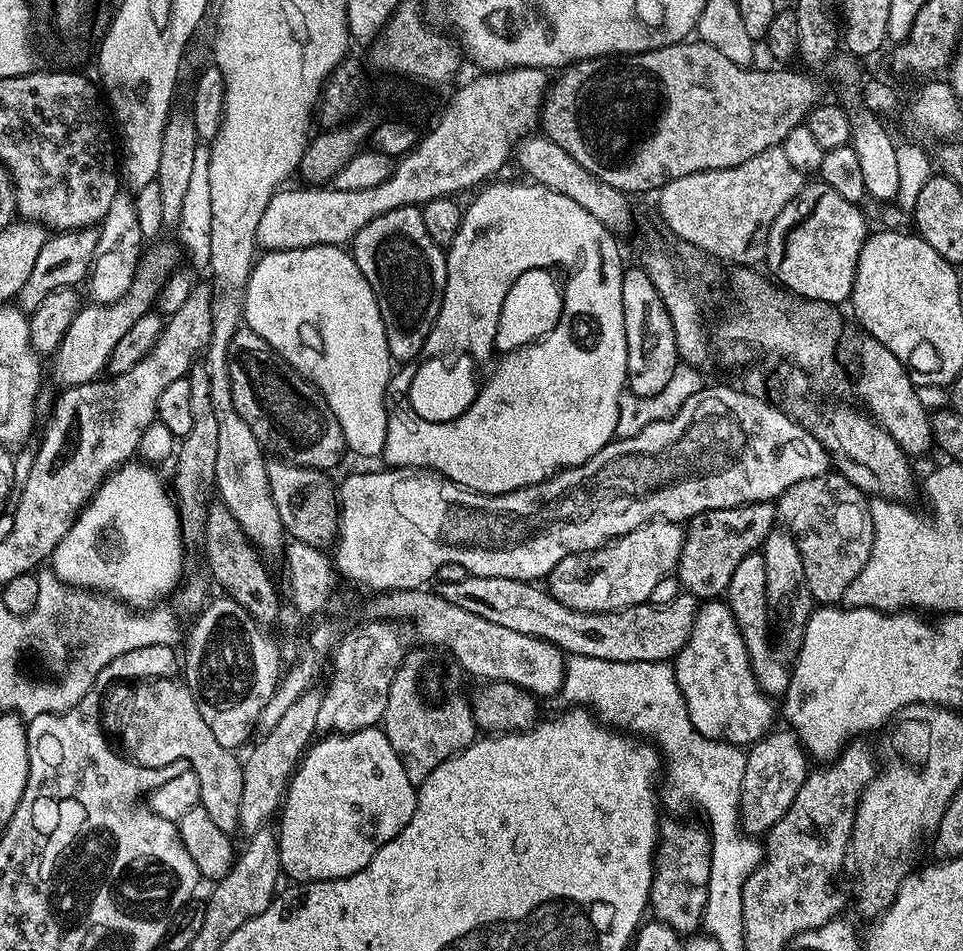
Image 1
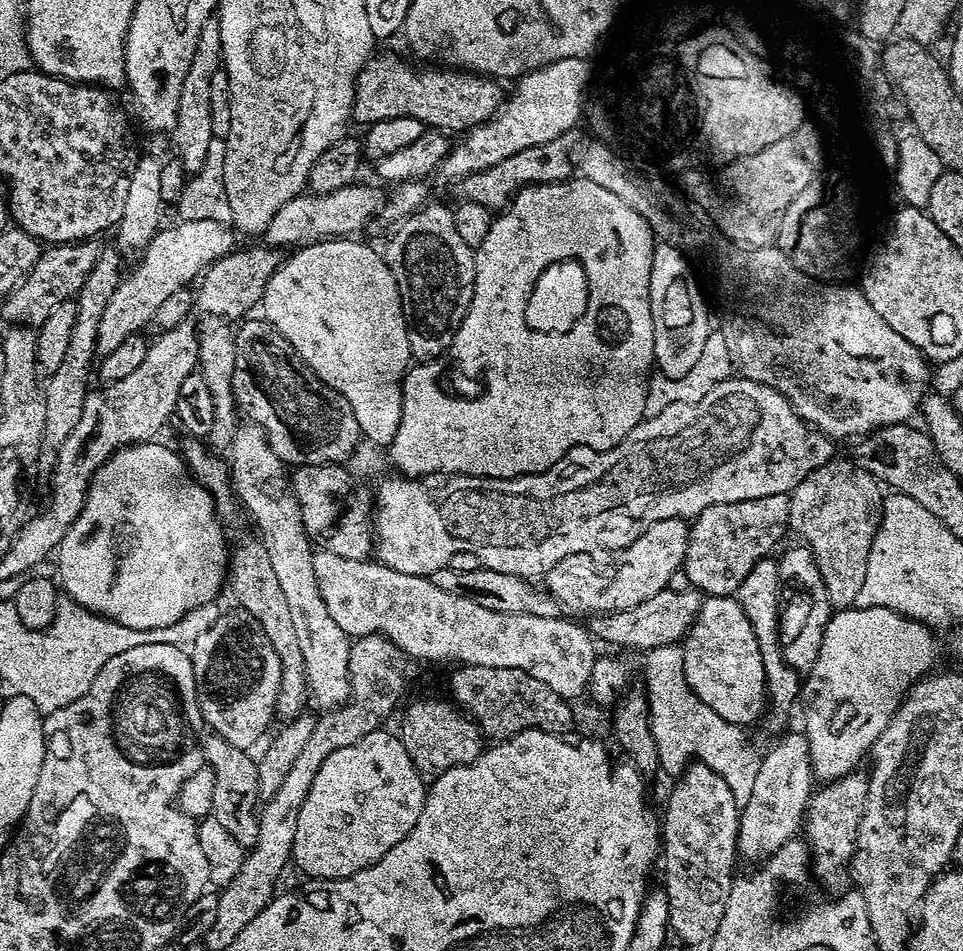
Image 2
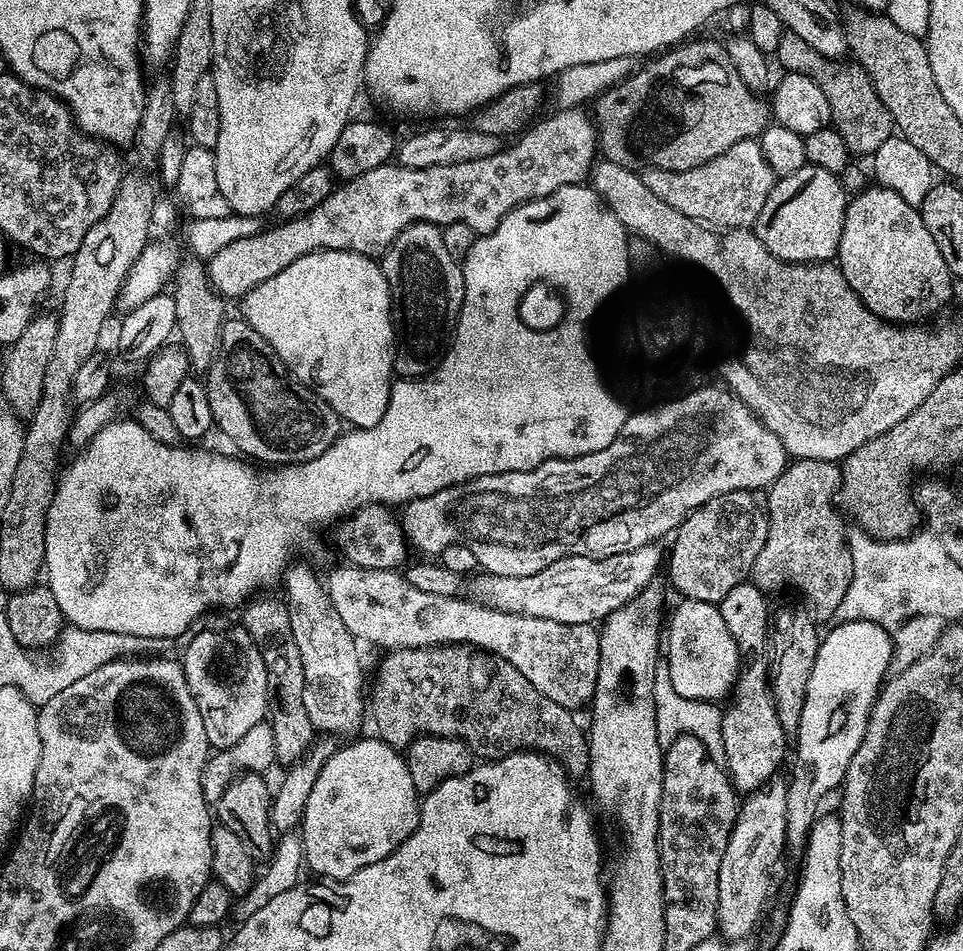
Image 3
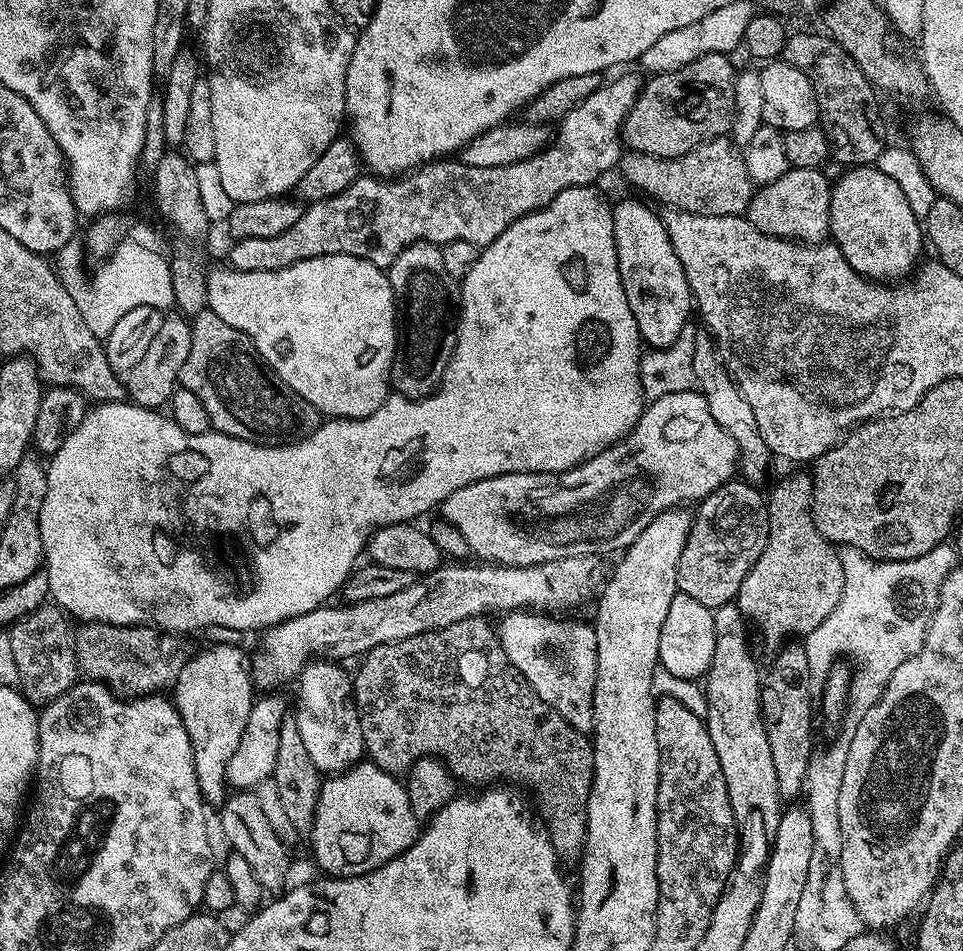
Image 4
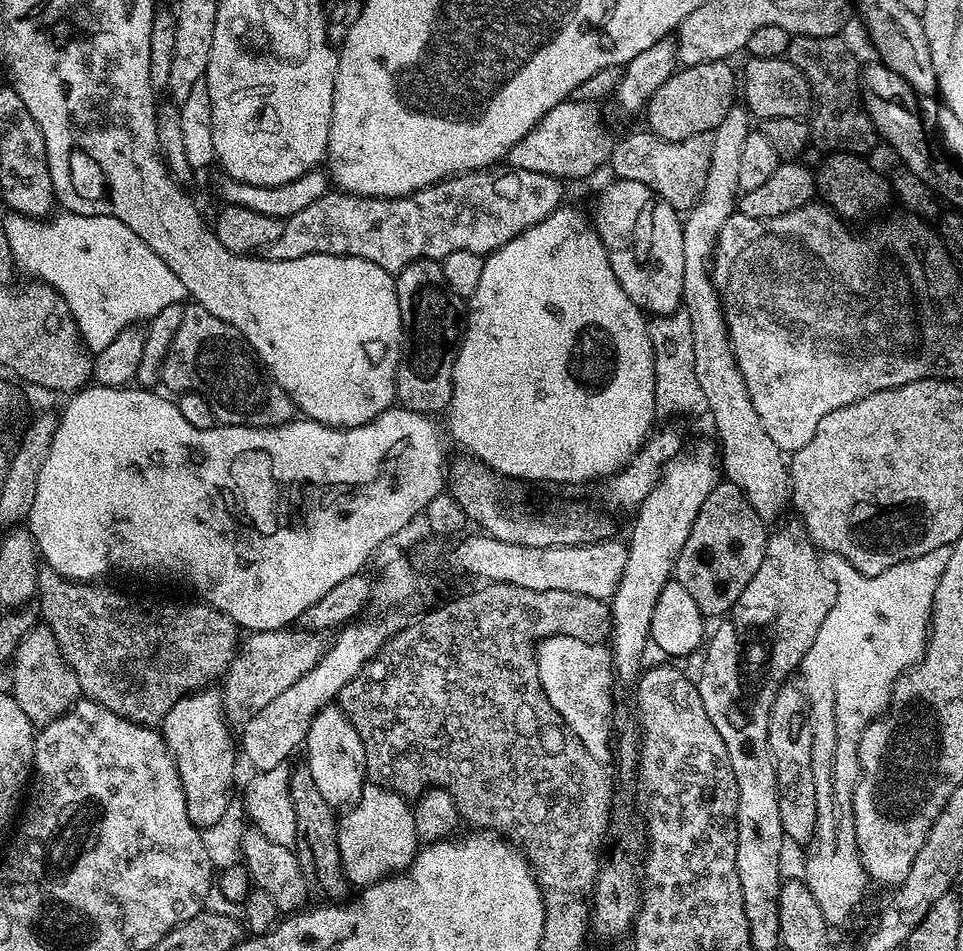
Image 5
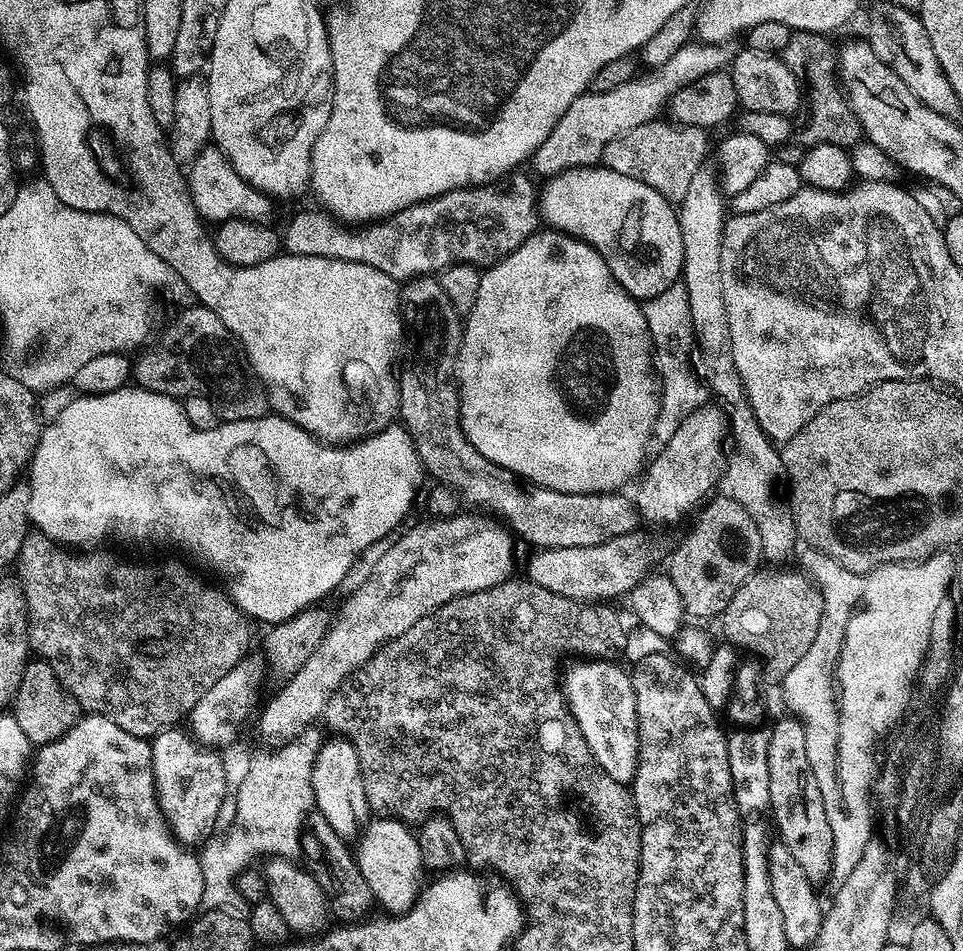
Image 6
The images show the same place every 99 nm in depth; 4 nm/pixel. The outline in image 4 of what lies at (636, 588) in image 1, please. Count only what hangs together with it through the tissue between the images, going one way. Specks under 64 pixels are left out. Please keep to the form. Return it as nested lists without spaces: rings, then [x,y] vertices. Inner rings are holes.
[[[593,554],[591,556],[571,556],[570,558],[562,558],[561,560],[555,560],[554,562],[546,562],[545,564],[535,564],[534,566],[526,566],[525,568],[510,568],[507,566],[493,566],[488,562],[475,562],[476,564],[470,564],[471,562],[448,562],[443,566],[434,569],[429,572],[428,575],[423,577],[422,582],[411,584],[406,590],[398,590],[398,594],[390,594],[390,598],[374,598],[373,600],[367,600],[366,602],[358,602],[357,604],[345,603],[344,608],[328,608],[332,606],[321,606],[315,608],[312,612],[307,612],[301,616],[295,616],[289,620],[283,620],[278,625],[275,625],[263,633],[264,636],[260,640],[260,649],[256,653],[251,653],[250,667],[252,670],[252,683],[257,689],[268,688],[264,690],[276,690],[279,684],[288,684],[299,677],[300,671],[311,661],[317,658],[327,658],[333,662],[343,661],[343,656],[356,656],[355,658],[363,657],[372,648],[377,648],[383,644],[393,644],[399,640],[405,640],[411,636],[417,636],[423,632],[432,632],[436,628],[445,628],[450,626],[454,622],[462,622],[466,618],[474,618],[475,616],[487,617],[488,612],[500,612],[499,614],[507,614],[509,612],[518,612],[521,610],[544,610],[540,608],[572,608],[575,604],[580,604],[583,600],[591,601],[594,593],[601,587],[602,581],[605,579],[606,572],[600,569],[599,555]]]

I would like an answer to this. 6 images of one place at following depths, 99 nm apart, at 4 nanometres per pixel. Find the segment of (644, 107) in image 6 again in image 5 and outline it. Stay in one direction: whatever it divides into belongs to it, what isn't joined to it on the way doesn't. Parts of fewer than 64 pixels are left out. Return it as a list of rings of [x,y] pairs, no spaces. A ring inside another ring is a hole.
[[[571,98],[554,106],[554,110],[547,112],[526,138],[514,142],[506,157],[507,163],[513,168],[550,174],[561,182],[580,180],[598,171],[603,164],[605,167],[612,154],[613,141],[604,137],[600,129],[600,112],[596,108],[599,107],[595,103]]]

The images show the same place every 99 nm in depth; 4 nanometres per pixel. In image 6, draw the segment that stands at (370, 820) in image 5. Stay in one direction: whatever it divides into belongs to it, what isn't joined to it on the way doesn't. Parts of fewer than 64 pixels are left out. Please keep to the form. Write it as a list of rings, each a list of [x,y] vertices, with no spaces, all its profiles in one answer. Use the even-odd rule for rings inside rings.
[[[373,819],[363,829],[355,845],[354,855],[357,866],[362,870],[362,878],[366,878],[376,904],[388,911],[385,913],[403,914],[412,909],[412,905],[416,903],[416,897],[422,891],[420,872],[425,871],[425,866],[422,862],[420,847],[409,825],[401,820]]]

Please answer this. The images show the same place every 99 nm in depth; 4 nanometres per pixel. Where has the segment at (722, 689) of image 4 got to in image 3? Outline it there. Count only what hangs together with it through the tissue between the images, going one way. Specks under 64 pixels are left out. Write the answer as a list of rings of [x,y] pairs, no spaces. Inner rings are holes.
[[[745,582],[734,586],[717,605],[719,613],[722,615],[722,620],[728,631],[730,631],[730,636],[734,638],[742,657],[741,672],[736,679],[730,696],[730,701],[732,700],[732,702],[728,708],[725,707],[721,715],[722,746],[724,747],[723,763],[726,765],[726,771],[732,781],[732,787],[740,794],[754,792],[773,779],[777,775],[776,767],[779,766],[780,759],[784,756],[786,733],[778,720],[774,697],[769,685],[770,662],[768,654],[766,658],[766,636],[768,628],[770,632],[770,622],[768,626],[768,604],[766,600],[768,600],[767,595],[759,587],[751,582]]]

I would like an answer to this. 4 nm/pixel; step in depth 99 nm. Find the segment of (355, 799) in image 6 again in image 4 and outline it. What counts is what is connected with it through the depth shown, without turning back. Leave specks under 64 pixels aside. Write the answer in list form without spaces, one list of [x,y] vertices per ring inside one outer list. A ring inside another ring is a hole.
[[[317,658],[309,662],[298,677],[300,689],[296,692],[294,719],[306,751],[321,774],[339,774],[361,763],[366,756],[352,680],[340,667],[327,658]]]

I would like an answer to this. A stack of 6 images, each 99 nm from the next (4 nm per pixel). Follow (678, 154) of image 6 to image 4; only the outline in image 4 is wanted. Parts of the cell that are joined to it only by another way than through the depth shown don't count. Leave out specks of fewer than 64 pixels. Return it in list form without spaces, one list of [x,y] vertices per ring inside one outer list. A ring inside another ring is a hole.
[[[728,136],[707,140],[678,158],[658,158],[628,150],[621,155],[618,172],[624,175],[626,183],[645,192],[640,194],[653,196],[657,205],[703,216],[744,216],[754,191],[743,151]]]

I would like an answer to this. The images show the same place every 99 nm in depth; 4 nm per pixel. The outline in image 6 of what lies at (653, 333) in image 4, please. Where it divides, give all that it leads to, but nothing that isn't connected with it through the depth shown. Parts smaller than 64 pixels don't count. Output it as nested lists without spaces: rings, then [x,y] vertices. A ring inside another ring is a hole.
[[[603,166],[567,168],[547,177],[543,184],[538,192],[541,221],[549,229],[585,240],[610,266],[610,274],[637,300],[662,294],[681,279],[684,251],[680,217],[673,201],[658,190]]]

